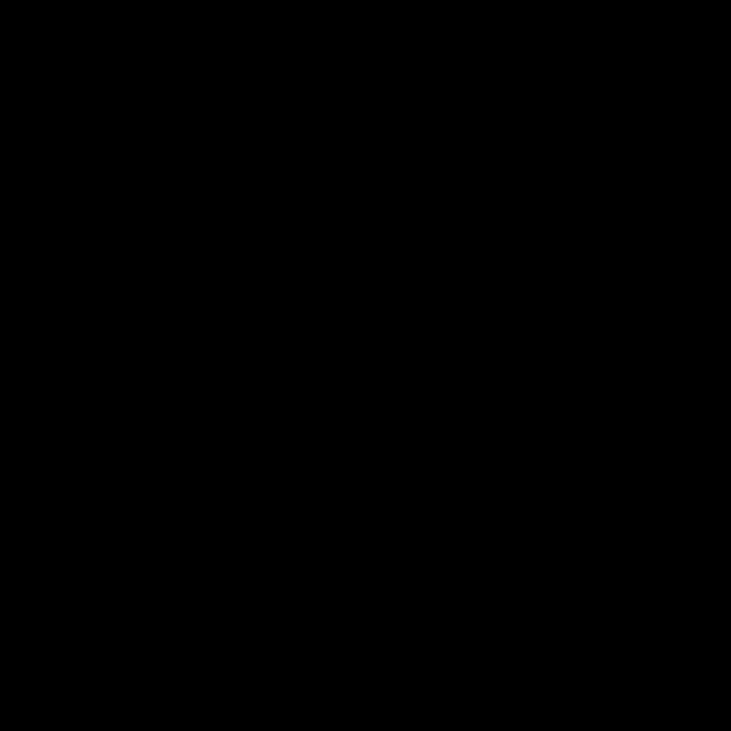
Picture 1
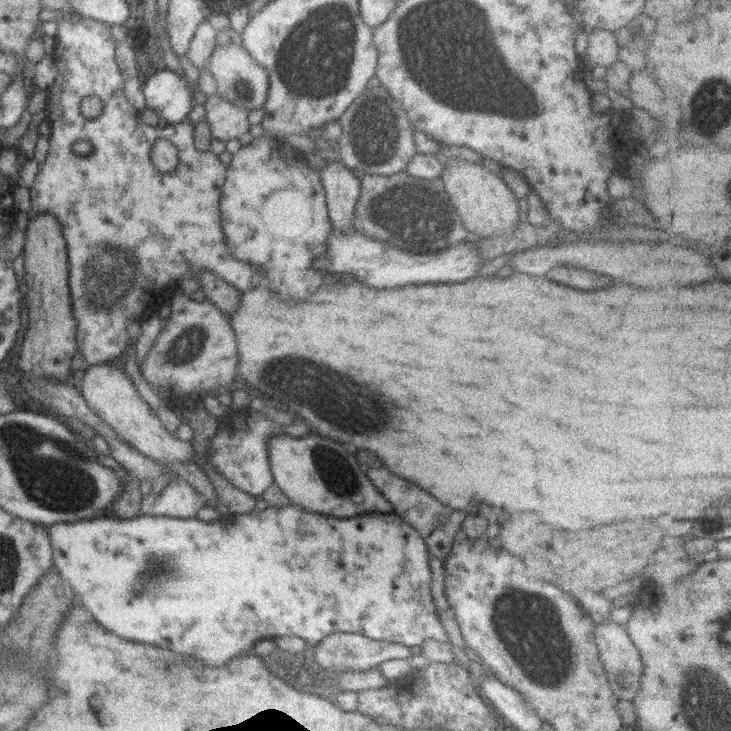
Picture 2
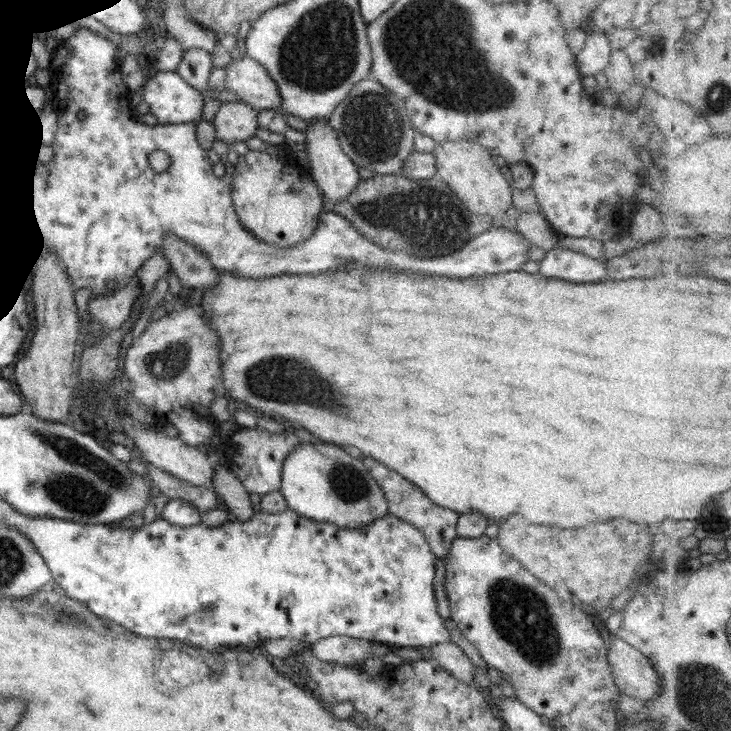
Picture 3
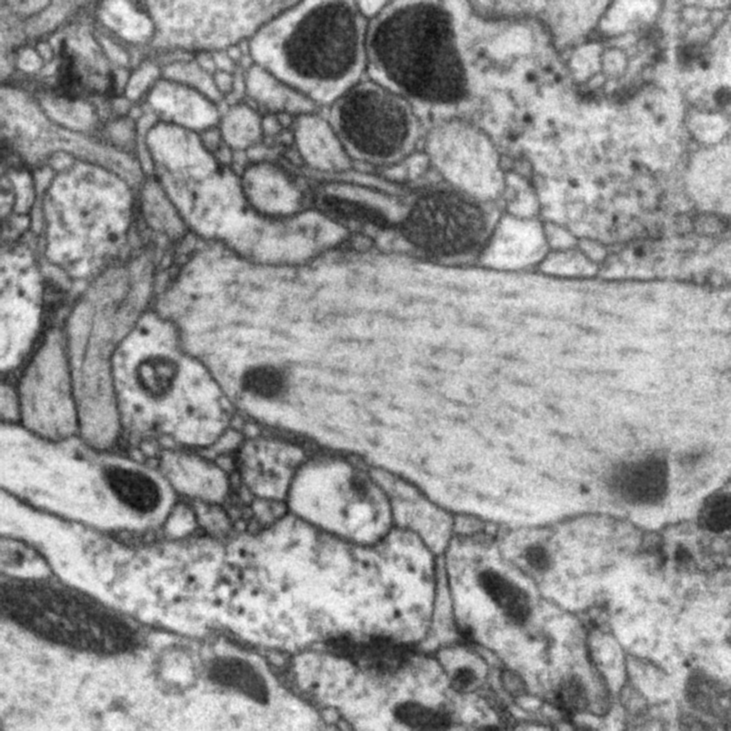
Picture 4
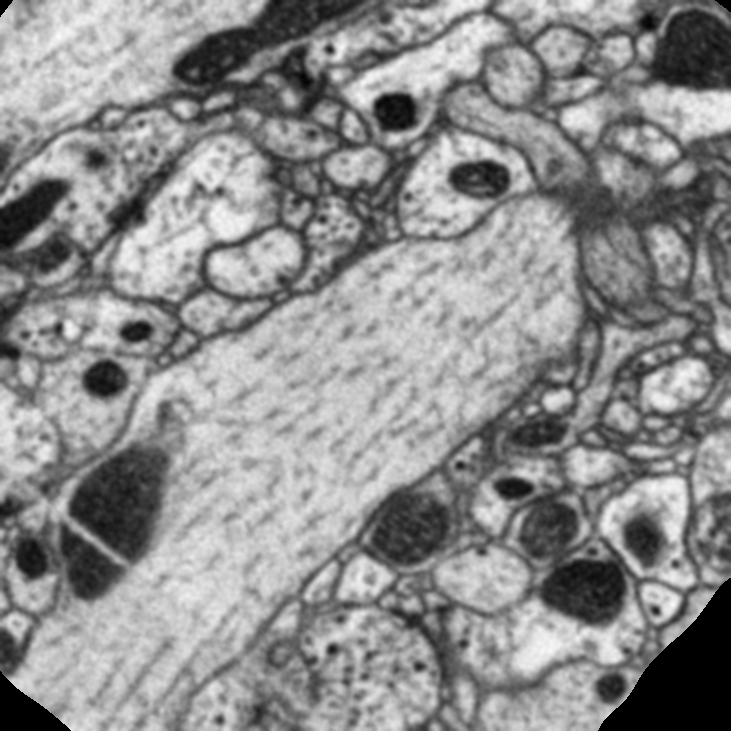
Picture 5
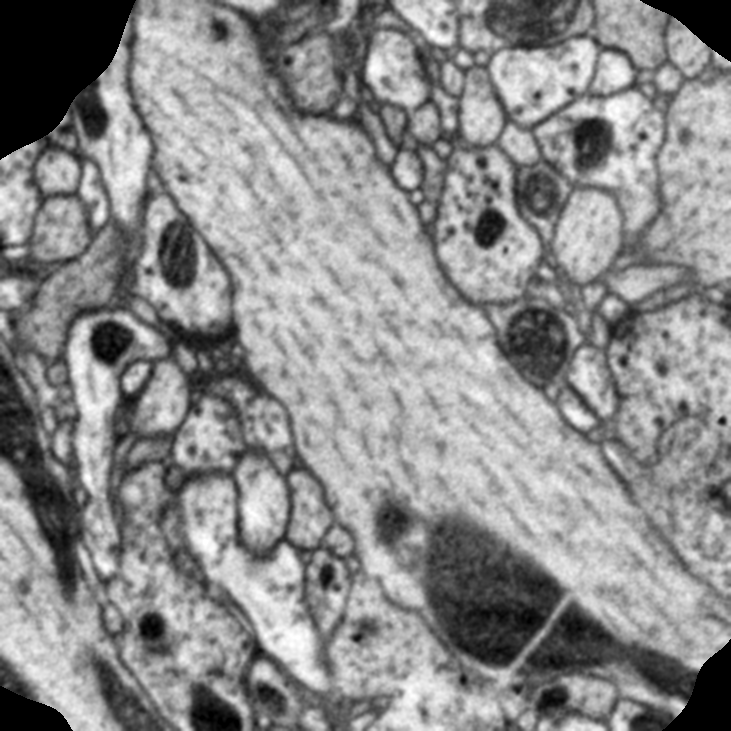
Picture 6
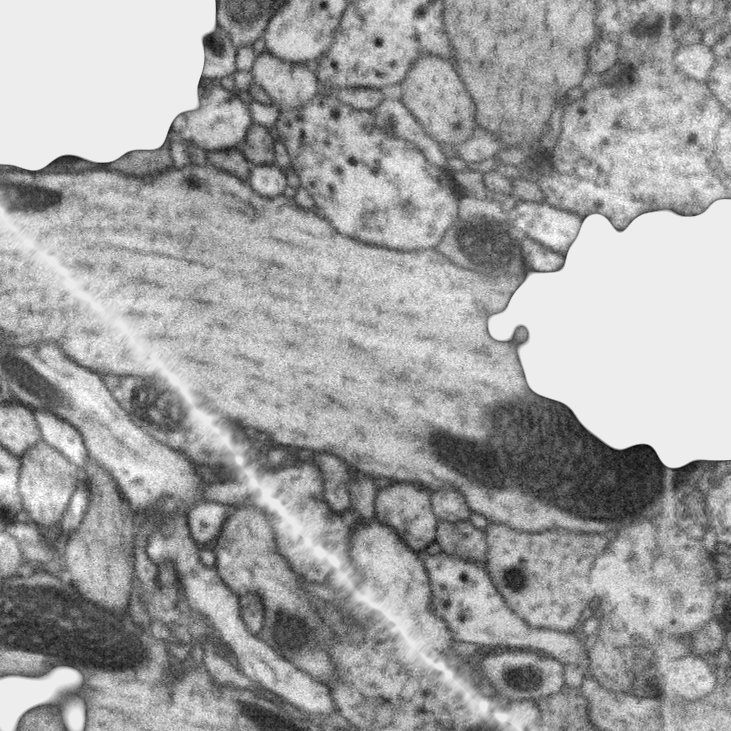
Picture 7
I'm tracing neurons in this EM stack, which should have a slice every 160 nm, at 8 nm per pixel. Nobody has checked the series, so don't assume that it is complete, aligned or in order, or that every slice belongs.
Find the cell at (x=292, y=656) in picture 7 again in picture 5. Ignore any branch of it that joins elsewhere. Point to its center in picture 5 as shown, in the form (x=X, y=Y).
(x=355, y=166)

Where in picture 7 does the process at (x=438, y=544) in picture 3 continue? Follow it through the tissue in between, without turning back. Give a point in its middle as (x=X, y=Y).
(x=407, y=507)

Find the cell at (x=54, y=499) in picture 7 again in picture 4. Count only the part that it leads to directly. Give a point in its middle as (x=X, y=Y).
(x=47, y=408)

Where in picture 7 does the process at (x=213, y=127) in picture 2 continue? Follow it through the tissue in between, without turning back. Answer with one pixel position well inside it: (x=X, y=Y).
(x=258, y=148)

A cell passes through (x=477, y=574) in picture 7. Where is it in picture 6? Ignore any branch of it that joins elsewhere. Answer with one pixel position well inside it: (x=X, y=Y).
(x=200, y=519)

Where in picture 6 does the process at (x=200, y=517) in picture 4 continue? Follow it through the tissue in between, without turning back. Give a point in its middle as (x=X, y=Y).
(x=187, y=653)

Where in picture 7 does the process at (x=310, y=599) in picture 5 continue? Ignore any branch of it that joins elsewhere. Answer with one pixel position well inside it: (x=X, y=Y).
(x=537, y=257)

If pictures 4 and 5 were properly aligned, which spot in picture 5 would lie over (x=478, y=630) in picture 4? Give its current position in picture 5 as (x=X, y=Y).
(x=88, y=289)

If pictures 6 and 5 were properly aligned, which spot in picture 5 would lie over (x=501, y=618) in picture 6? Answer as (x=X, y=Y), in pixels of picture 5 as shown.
(x=117, y=507)

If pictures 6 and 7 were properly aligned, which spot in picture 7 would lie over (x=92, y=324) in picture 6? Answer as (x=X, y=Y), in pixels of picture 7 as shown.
(x=133, y=513)

